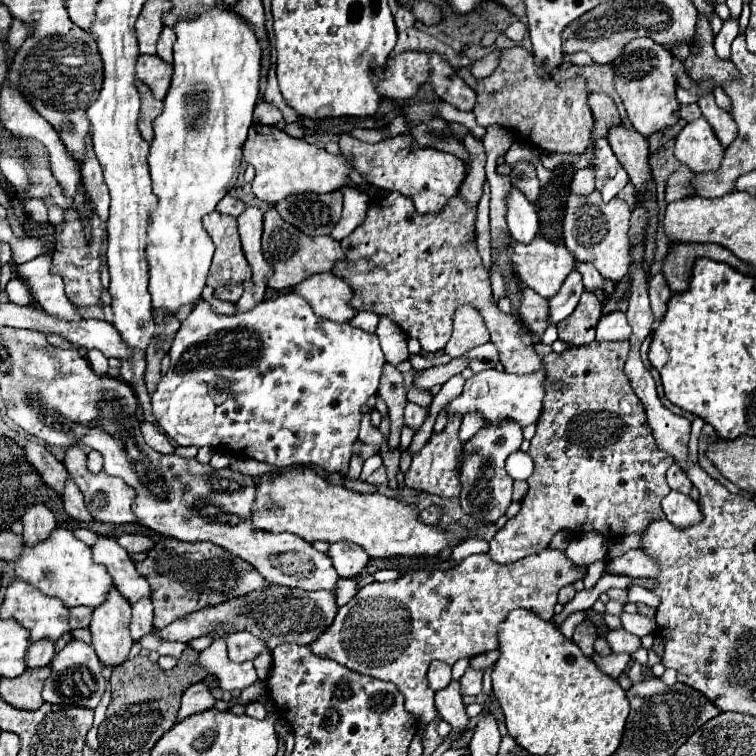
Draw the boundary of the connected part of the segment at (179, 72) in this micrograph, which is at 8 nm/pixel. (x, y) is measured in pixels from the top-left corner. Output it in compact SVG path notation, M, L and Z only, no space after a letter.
M224 8L200 12L198 18L180 20L174 26L178 36L174 44L174 76L172 86L164 98L164 112L154 120L154 140L150 144L148 164L158 196L158 206L152 210L152 224L148 228L146 258L150 266L150 284L154 310L176 314L182 306L194 306L206 286L208 270L214 256L214 242L202 226L202 216L210 214L220 198L236 184L242 146L252 124L252 110L258 98L260 80L260 46L246 22Z

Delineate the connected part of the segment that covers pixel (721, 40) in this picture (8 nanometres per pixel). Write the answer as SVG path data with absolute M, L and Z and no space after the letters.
M730 16L724 20L722 30L714 38L714 48L716 48L716 54L720 54L720 58L724 60L730 58L730 44L736 36L738 36L738 20Z

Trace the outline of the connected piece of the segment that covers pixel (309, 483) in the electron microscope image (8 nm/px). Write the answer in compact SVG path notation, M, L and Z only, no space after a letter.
M290 470L278 474L274 480L258 478L256 482L256 502L252 508L252 522L258 530L270 532L290 532L306 542L324 540L324 542L354 542L360 544L370 558L394 558L394 556L438 556L444 548L456 548L464 542L466 534L470 534L464 522L450 522L448 526L442 524L424 524L420 522L420 512L416 506L406 504L396 498L388 498L384 494L360 494L352 492L342 486L328 484L316 470Z

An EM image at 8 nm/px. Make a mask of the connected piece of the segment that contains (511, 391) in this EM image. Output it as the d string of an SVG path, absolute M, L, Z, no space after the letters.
M494 368L482 370L466 380L462 394L448 404L448 414L464 416L468 412L480 412L488 422L500 422L502 418L512 418L520 422L520 426L536 424L544 406L544 378L546 372L542 368L534 374L522 374L522 376L498 372Z

